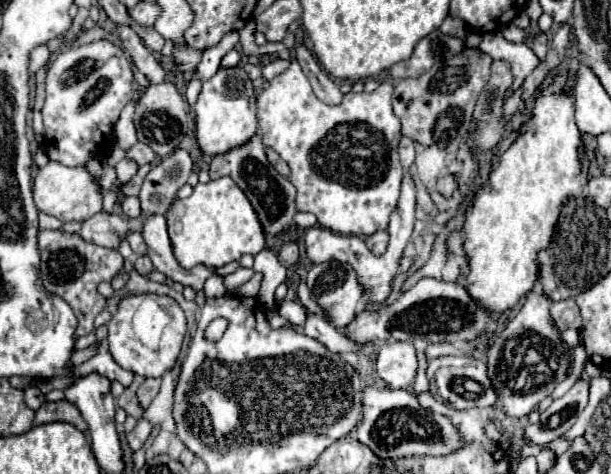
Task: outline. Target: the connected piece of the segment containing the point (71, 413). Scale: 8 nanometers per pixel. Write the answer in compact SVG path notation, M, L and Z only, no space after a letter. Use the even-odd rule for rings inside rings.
M68 400L44 402L44 404L36 410L36 420L34 420L34 424L46 424L46 422L56 422L56 420L70 422L70 424L74 424L78 430L88 432L88 424L86 424L86 420L82 418L80 410L78 410L74 404L70 404Z

